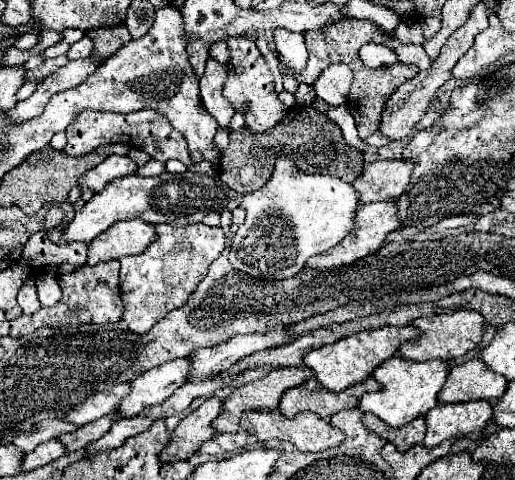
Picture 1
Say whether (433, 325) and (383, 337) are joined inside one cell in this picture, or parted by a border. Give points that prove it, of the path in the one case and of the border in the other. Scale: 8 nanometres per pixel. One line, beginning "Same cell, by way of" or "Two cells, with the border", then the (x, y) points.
Two cells, with the border (398, 354), (398, 351), (402, 347), (402, 344), (404, 342), (415, 340), (416, 338), (423, 336), (422, 330), (416, 328), (413, 325)

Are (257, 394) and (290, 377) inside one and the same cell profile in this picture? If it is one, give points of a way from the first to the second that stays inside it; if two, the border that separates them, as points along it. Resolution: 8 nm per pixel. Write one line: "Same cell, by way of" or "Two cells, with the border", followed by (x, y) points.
Same cell, by way of (274, 389)

